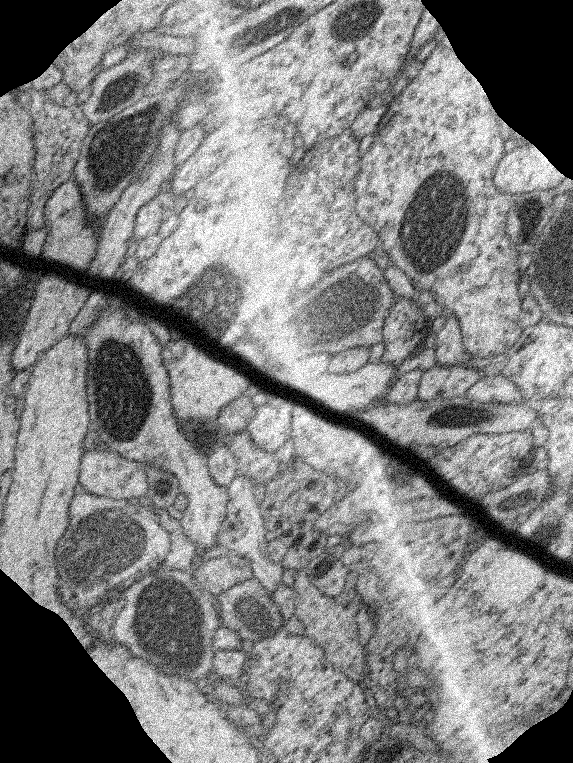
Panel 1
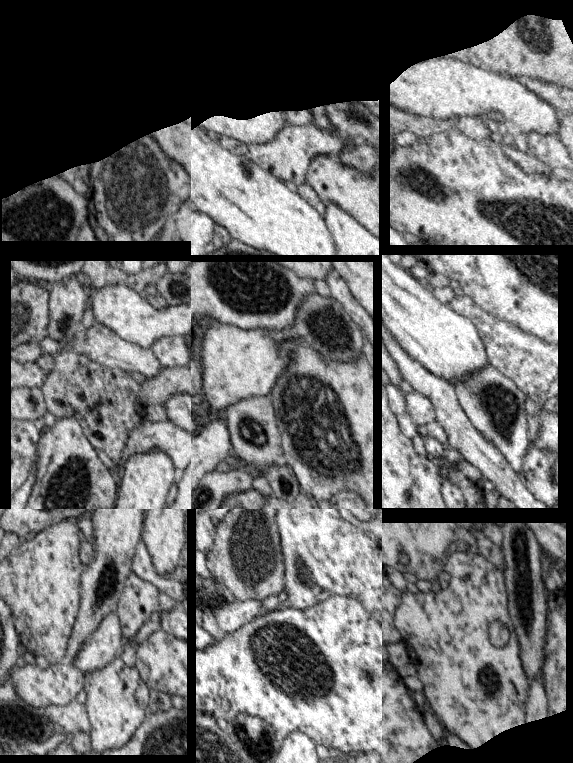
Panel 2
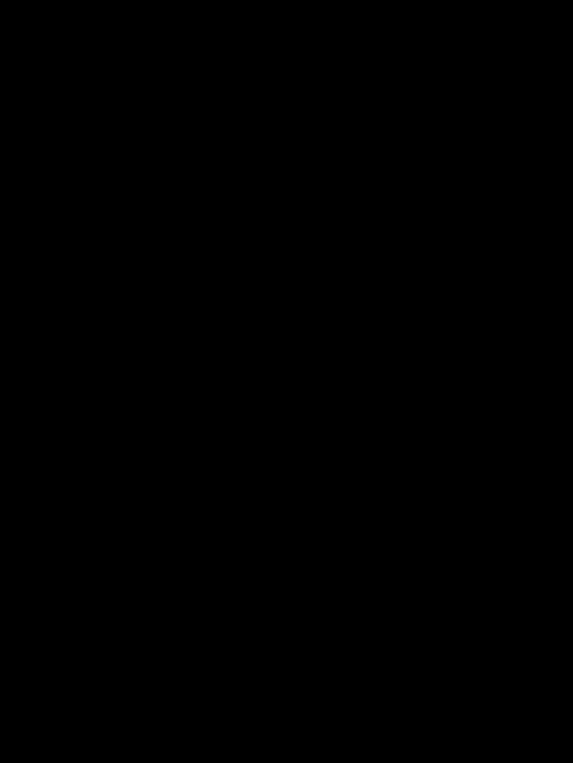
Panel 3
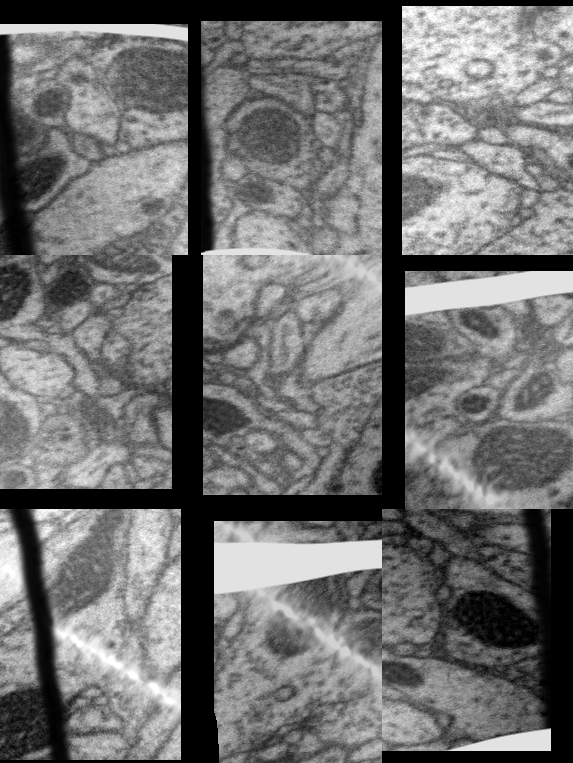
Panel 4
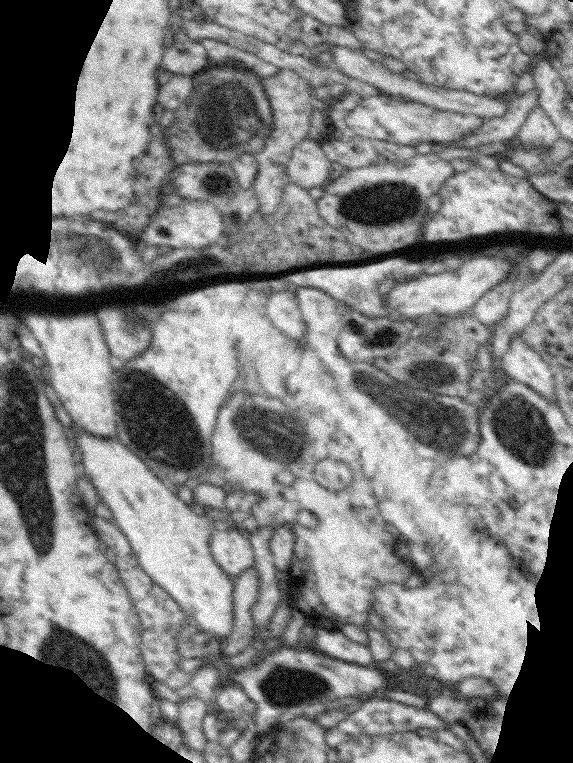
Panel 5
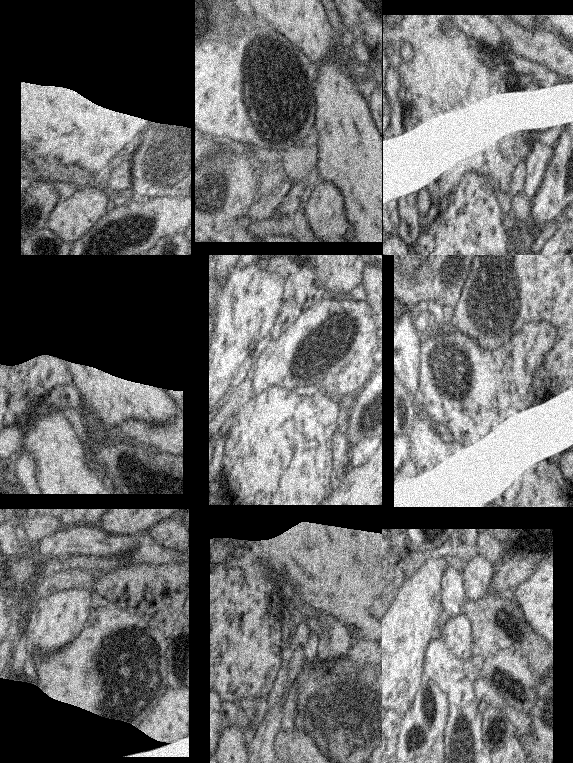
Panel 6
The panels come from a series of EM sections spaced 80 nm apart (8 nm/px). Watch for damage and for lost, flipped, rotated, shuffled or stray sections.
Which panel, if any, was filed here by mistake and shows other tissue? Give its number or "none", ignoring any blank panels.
none

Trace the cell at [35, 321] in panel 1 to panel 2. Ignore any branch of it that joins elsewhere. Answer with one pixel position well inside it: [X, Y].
[446, 343]

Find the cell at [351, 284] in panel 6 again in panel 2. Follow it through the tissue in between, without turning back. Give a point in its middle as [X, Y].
[26, 403]

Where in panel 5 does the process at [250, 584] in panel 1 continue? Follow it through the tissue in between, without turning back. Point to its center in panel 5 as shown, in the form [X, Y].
[227, 112]

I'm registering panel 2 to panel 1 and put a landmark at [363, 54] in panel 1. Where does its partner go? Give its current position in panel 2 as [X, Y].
[457, 675]

